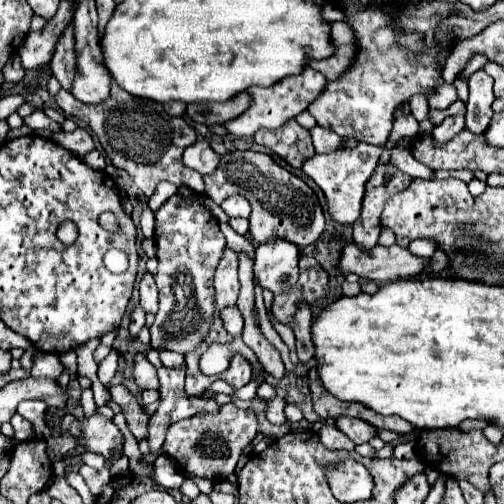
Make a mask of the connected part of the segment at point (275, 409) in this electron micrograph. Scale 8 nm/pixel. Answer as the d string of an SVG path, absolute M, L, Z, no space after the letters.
M276 396L274 400L268 400L266 418L268 418L272 424L286 424L284 406L286 406L286 400L282 400L282 398L278 398L278 396Z

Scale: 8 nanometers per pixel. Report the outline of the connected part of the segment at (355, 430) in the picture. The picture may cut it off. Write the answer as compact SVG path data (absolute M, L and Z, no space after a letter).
M338 416L336 418L336 426L354 442L354 444L364 444L370 438L374 438L376 428L362 422L360 418L348 418L348 416Z

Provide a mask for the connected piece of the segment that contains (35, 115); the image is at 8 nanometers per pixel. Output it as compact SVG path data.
M35 110L30 116L24 118L24 123L34 131L49 129L53 133L61 131L61 125L50 120L42 110Z

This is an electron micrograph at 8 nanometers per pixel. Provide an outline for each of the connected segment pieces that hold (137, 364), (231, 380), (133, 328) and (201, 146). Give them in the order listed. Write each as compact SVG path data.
M134 354L134 382L142 390L158 390L156 368L148 362L144 354Z
M236 354L236 356L232 358L232 362L230 362L230 368L228 368L224 374L220 374L218 378L224 380L224 382L228 382L232 388L242 388L242 386L246 386L246 384L250 382L250 378L252 378L250 362L248 362L244 356Z
M134 304L130 312L130 338L136 338L144 326L144 310L140 304Z
M198 140L196 144L188 146L184 152L184 164L200 172L202 176L212 174L218 168L218 162L220 162L220 156L210 148L206 140Z

